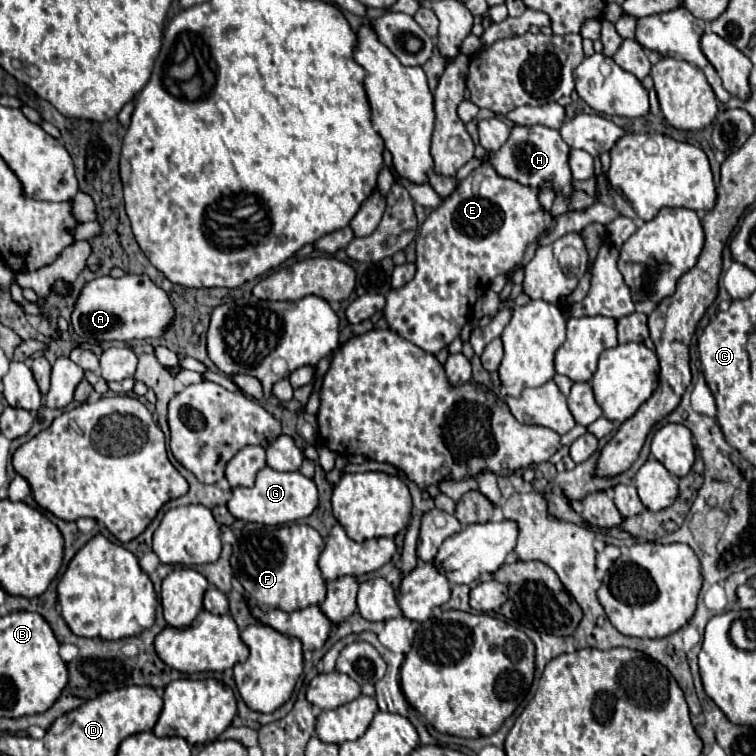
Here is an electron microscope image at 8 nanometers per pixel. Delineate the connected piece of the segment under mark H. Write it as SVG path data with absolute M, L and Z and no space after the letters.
M513 126L509 140L497 152L491 152L493 168L499 176L513 178L525 186L541 188L543 182L553 182L555 192L571 198L571 170L569 170L569 146L563 142L561 134L547 126Z

